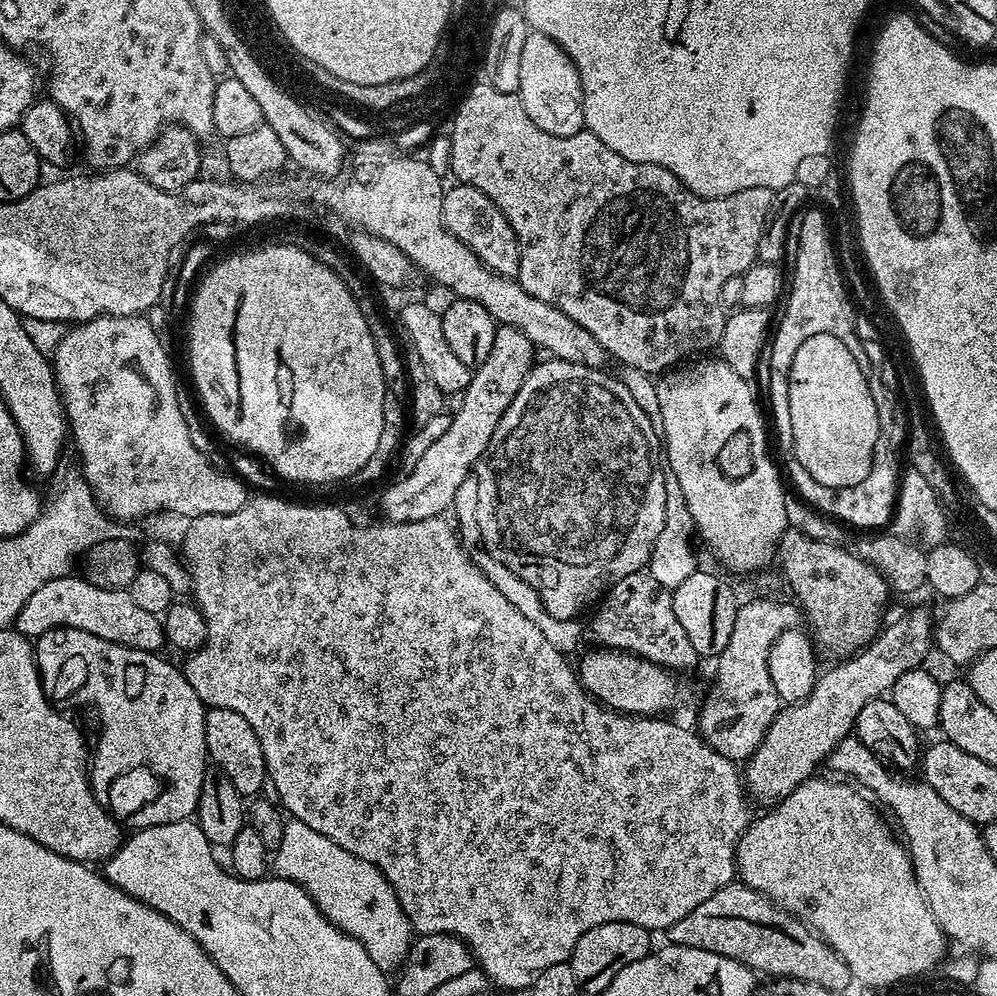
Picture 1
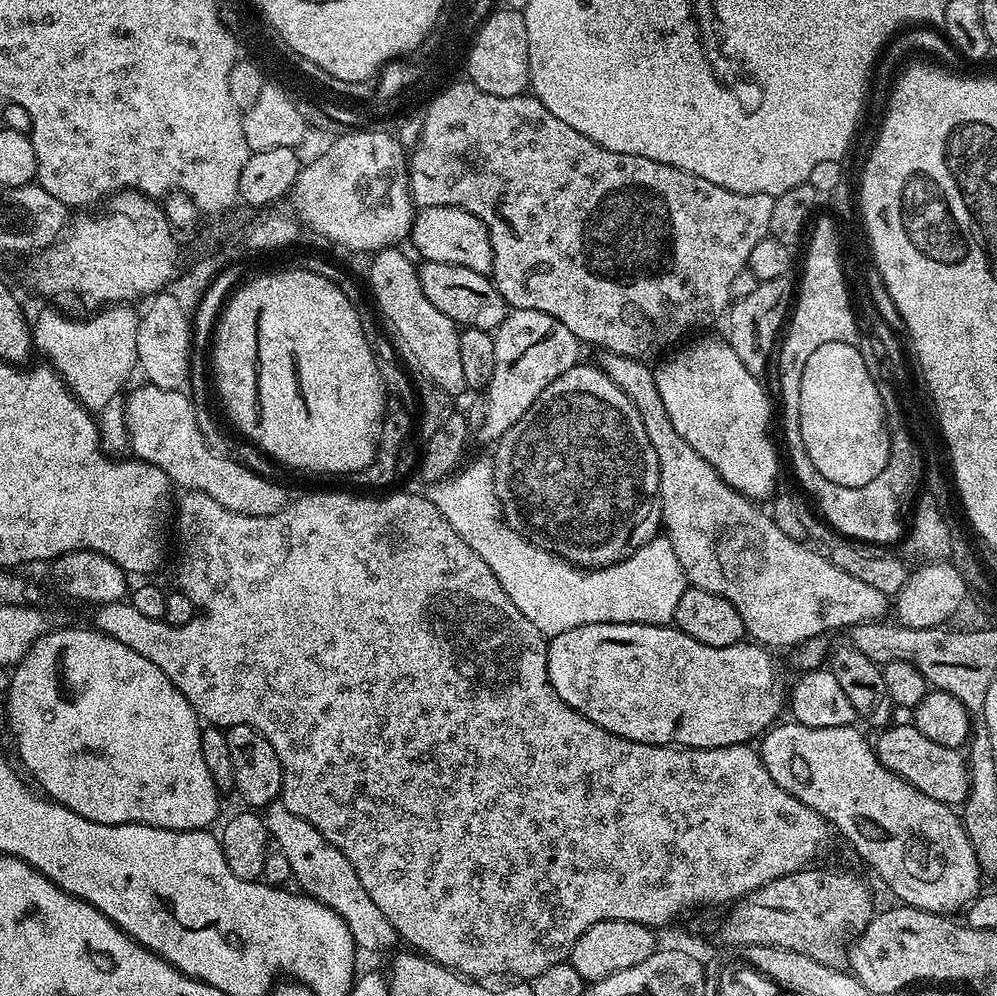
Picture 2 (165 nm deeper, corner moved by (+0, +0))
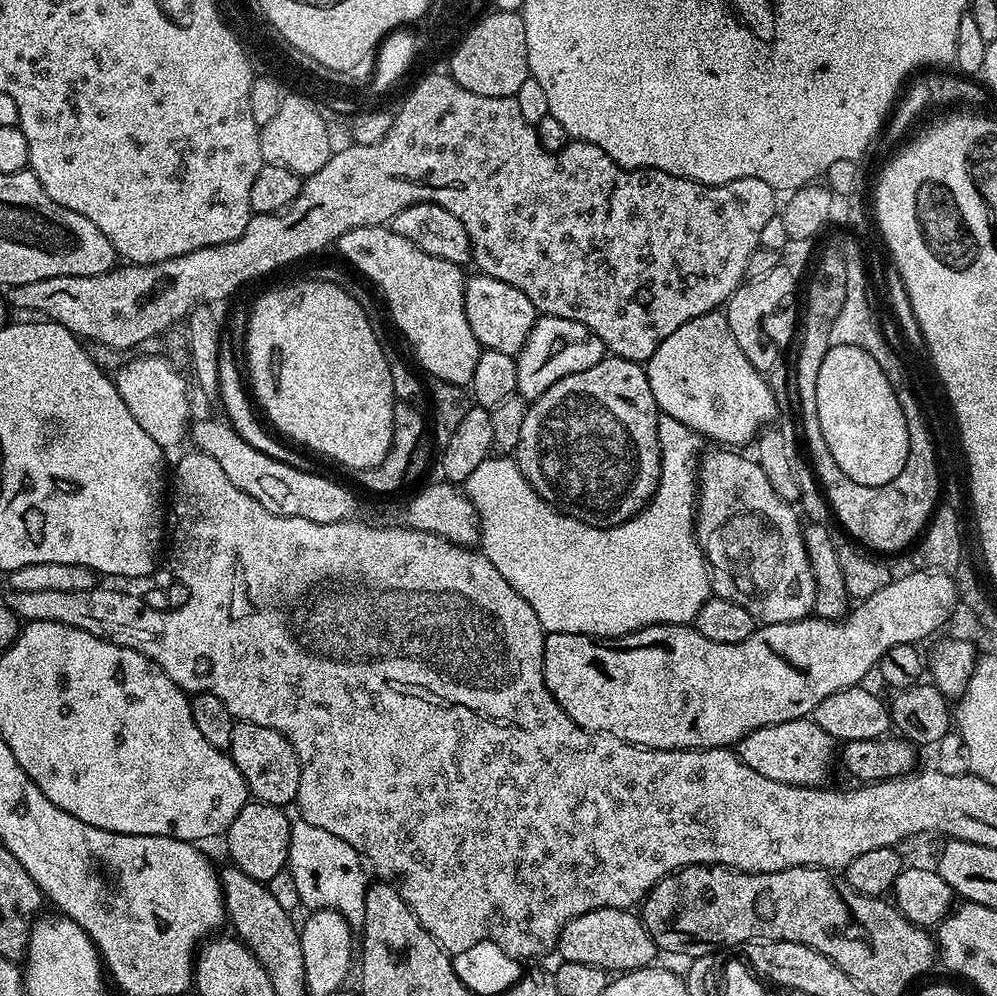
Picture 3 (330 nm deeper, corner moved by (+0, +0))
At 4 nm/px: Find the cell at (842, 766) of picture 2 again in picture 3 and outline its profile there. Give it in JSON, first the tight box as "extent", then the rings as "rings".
{"extent":[734,718,834,786],"rings":[[[811,718],[778,722],[765,728],[754,730],[749,736],[743,736],[734,751],[742,763],[750,770],[758,770],[766,778],[783,784],[803,784],[816,786],[828,776],[828,763],[834,760],[834,741],[826,730],[814,723]]]}

